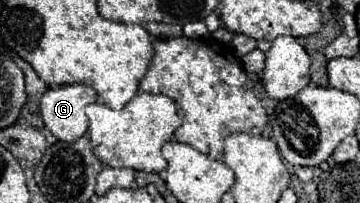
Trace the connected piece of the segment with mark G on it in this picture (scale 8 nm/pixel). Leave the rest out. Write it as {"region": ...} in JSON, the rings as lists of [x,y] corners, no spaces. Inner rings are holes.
{"region":[[[63,85],[49,89],[41,97],[41,115],[45,127],[61,141],[73,143],[89,129],[85,107],[97,101],[97,91],[91,85]]]}

